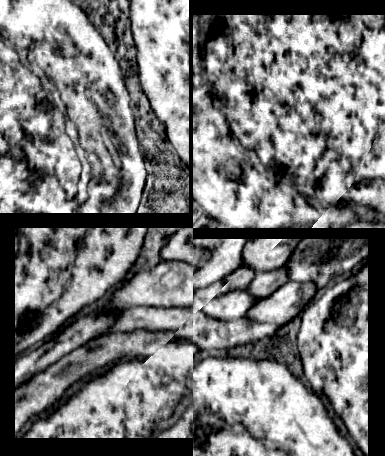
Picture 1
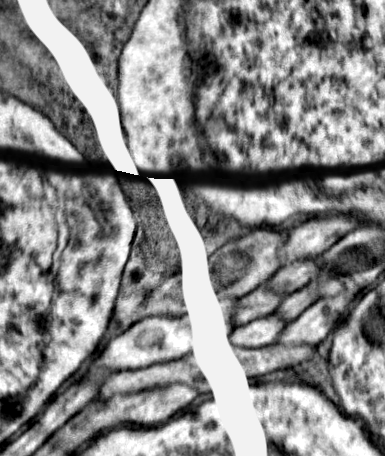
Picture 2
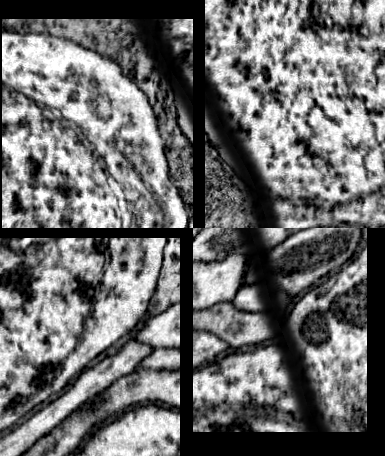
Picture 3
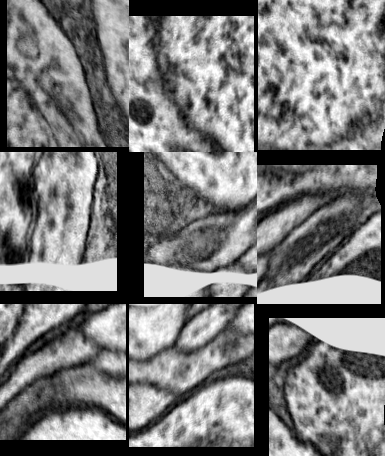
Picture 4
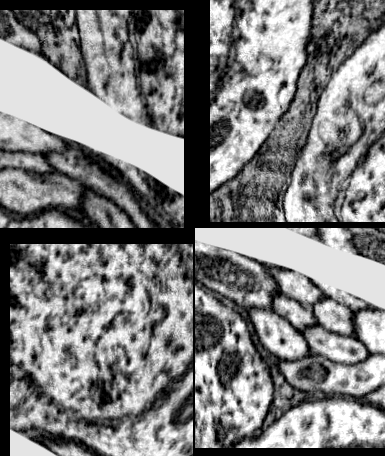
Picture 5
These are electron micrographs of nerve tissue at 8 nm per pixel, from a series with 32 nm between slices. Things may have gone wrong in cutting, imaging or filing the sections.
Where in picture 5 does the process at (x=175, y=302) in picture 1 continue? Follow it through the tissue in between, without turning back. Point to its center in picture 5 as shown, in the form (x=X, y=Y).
(x=0, y=128)

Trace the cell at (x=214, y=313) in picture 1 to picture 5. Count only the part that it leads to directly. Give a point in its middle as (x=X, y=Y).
(x=344, y=349)

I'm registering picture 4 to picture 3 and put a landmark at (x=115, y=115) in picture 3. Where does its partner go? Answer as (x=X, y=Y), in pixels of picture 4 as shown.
(x=42, y=55)

